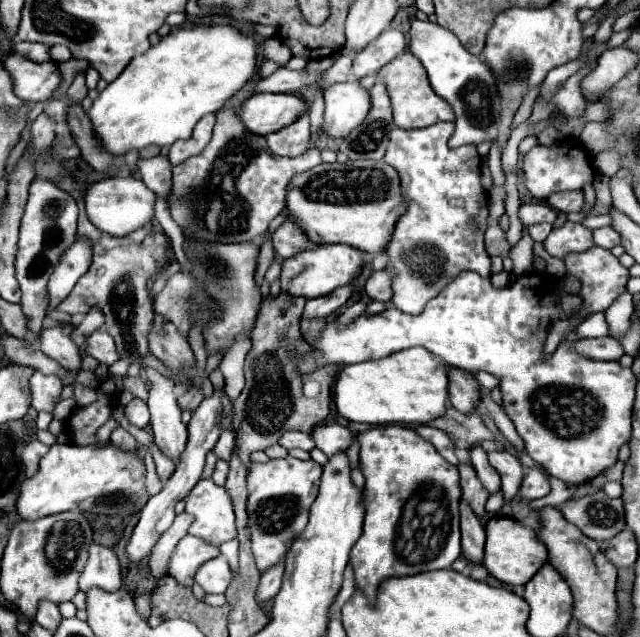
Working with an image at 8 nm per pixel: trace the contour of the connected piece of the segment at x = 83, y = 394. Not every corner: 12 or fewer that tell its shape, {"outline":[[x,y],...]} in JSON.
{"outline":[[74,385],[78,405],[90,405],[98,399],[96,389]]}

